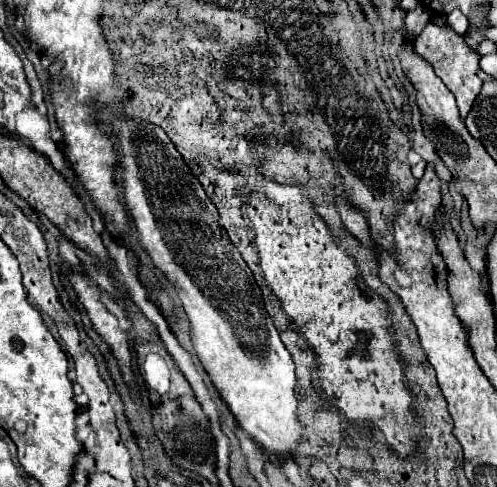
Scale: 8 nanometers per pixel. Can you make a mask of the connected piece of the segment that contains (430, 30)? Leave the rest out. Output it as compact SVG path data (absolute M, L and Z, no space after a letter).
M429 23L421 35L417 35L415 39L415 53L419 53L419 57L423 57L437 73L437 77L445 83L445 87L455 95L457 99L457 107L459 107L459 115L461 119L467 117L475 97L481 91L481 79L477 77L479 71L479 57L465 45L465 37L457 35L451 27L437 27L433 23Z

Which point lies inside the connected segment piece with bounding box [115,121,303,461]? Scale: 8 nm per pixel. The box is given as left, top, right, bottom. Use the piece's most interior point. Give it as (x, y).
(234, 336)

